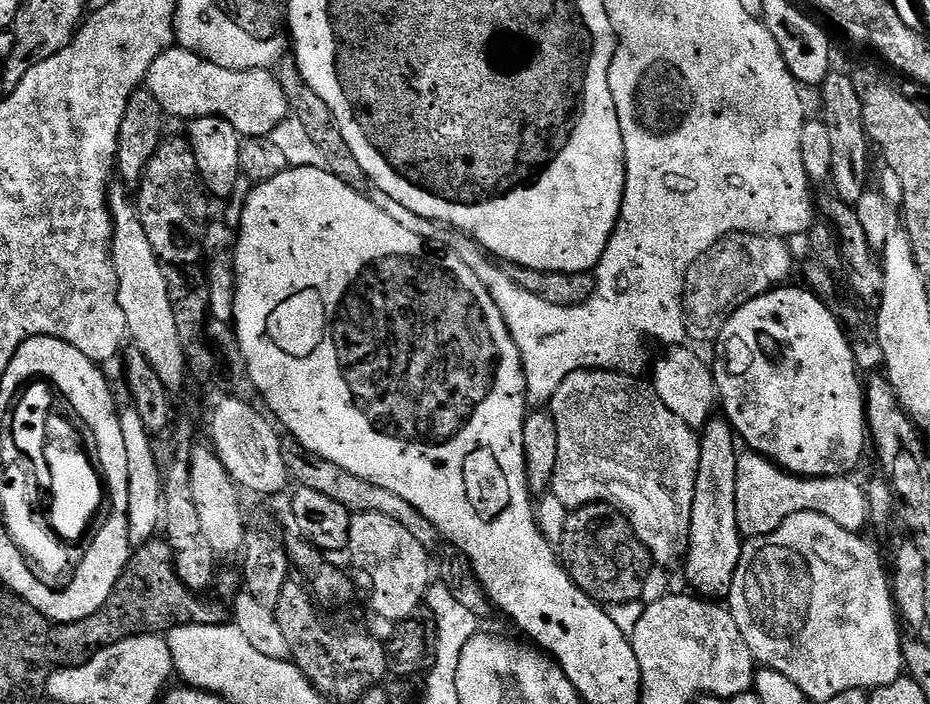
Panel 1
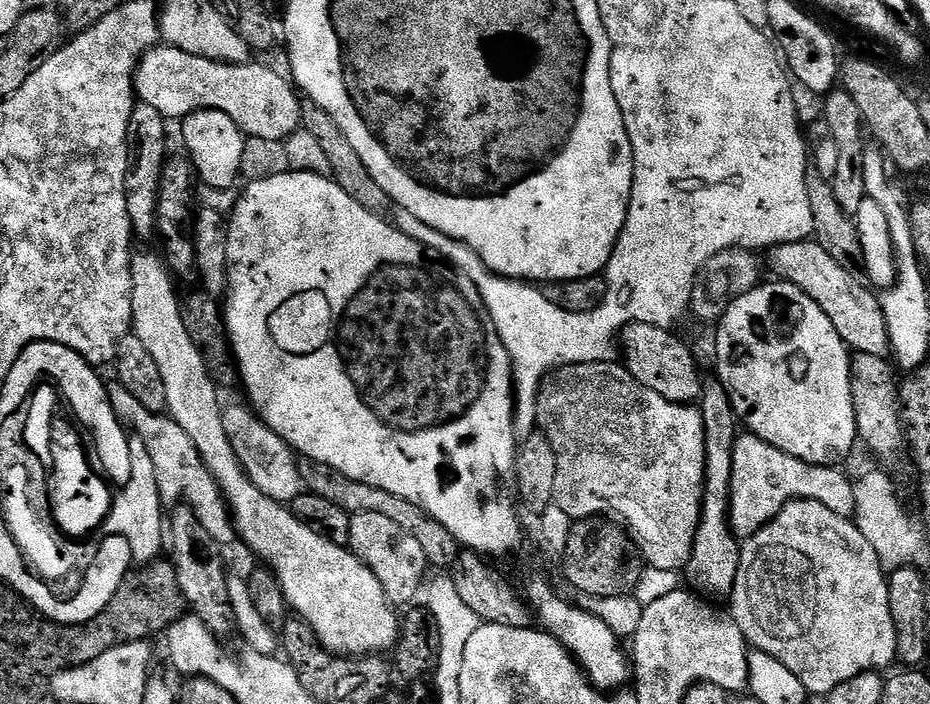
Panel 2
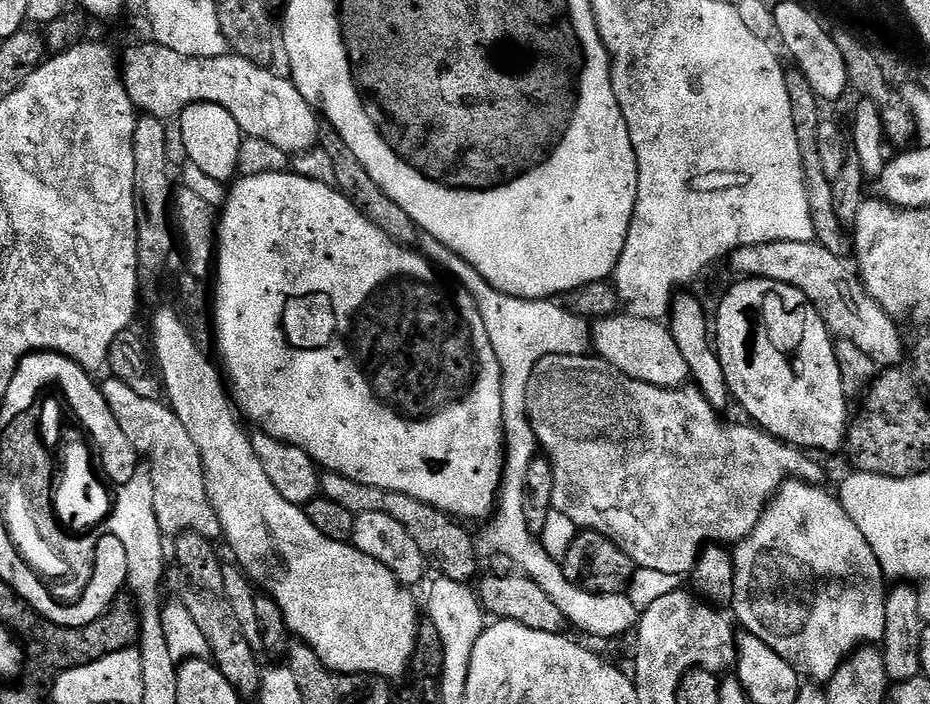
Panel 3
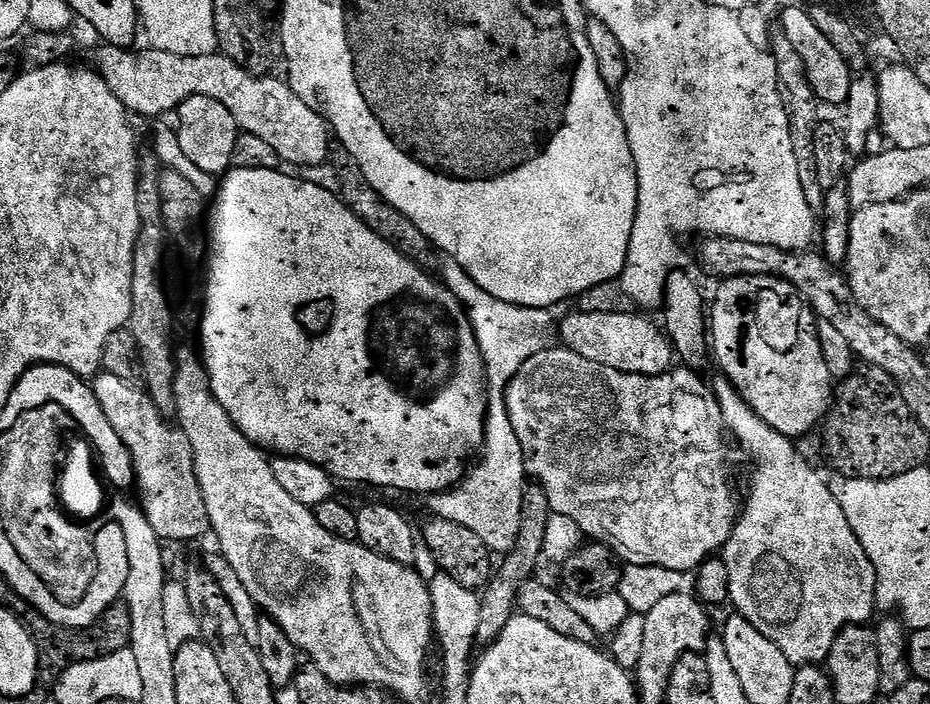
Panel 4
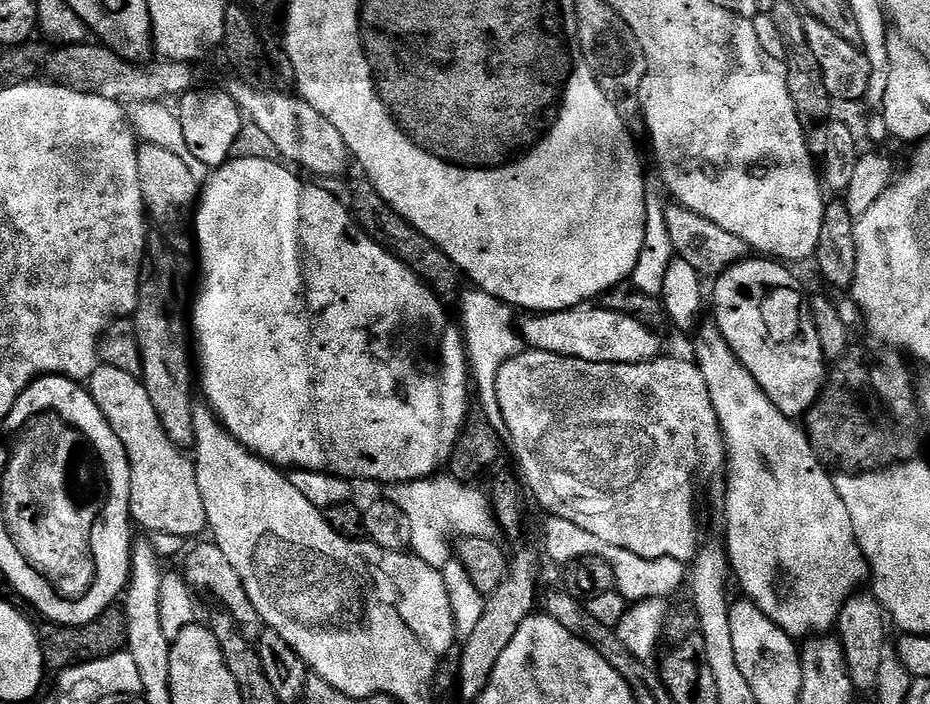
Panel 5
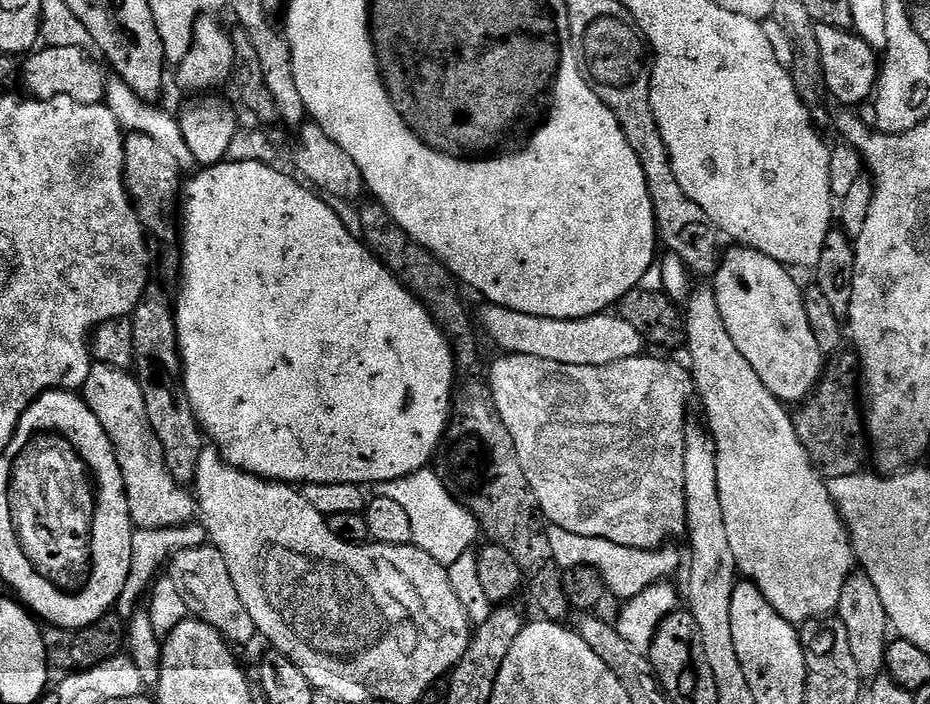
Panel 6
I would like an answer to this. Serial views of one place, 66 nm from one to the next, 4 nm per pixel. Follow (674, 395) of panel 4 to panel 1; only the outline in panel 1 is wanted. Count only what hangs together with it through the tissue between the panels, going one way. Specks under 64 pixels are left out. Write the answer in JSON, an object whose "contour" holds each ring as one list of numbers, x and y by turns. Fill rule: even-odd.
{"contour":[[593,370,570,374,562,382,562,386,558,386,554,398,550,401,550,411,558,430,558,466,552,479,550,492,556,495,563,506,569,510,584,508,587,504,608,504,612,508,618,509,627,515,634,534,638,534,642,546,648,548,657,565,669,566,668,564,676,563,679,565,685,559,690,542,691,507,694,506,695,478,698,476,699,466,700,437,697,429,686,426,686,422,682,418,678,418,678,414,674,414,674,410,670,410,670,406,666,406,666,402,662,402,662,398,658,398,651,383,644,381,643,384,640,378,623,372],[751,450,745,451,737,462,737,522,740,533,744,538,765,536,778,530,778,526,782,526,782,522,786,522,786,518,803,512,822,514,826,518,830,518,830,522,838,522,838,526,842,526,842,530,863,533,864,527,867,529,870,524,868,494,863,483,859,484,858,481,852,479,856,478,848,476,795,476,792,472,785,472,777,464,773,464,767,456,758,456]]}

